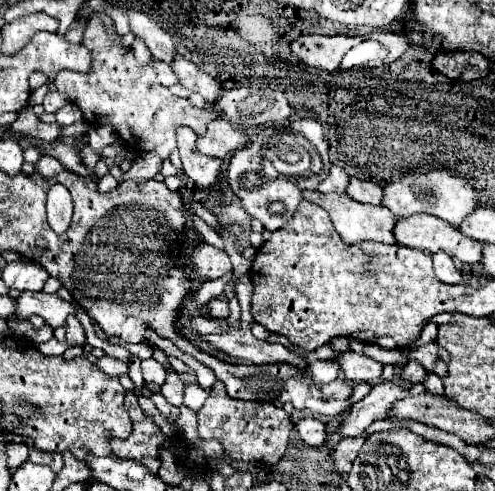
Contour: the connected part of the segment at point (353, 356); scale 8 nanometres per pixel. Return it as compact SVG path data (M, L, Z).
M346 351L342 355L338 355L336 359L330 359L334 363L338 363L338 367L344 371L346 379L352 381L354 385L356 383L378 383L380 381L380 375L382 375L382 363L370 359L370 357L364 357L364 355L358 355L354 351Z

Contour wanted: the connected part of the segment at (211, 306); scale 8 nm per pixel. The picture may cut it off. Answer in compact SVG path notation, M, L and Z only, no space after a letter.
M216 297L208 303L208 313L212 319L226 319L228 317L228 301L222 297Z

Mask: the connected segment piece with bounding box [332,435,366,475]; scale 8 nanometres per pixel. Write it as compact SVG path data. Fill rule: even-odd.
M342 437L338 441L338 445L334 447L332 451L332 461L334 461L334 467L340 475L346 475L352 467L352 461L356 459L362 443L364 443L366 437Z

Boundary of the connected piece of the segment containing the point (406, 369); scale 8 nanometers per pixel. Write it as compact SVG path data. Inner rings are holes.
M410 361L402 367L400 371L400 381L410 387L410 385L418 385L418 383L424 383L428 371L424 369L424 365L420 361Z

